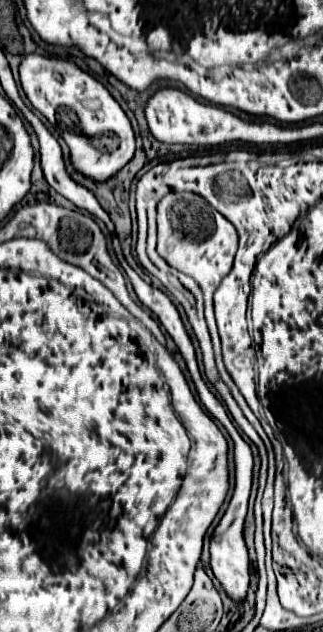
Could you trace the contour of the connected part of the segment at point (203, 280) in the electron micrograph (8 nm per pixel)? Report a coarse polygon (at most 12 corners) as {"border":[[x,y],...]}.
{"border":[[167,193],[157,253],[193,277],[221,379],[265,439],[221,357],[213,291],[231,271],[237,231],[201,195]]}

